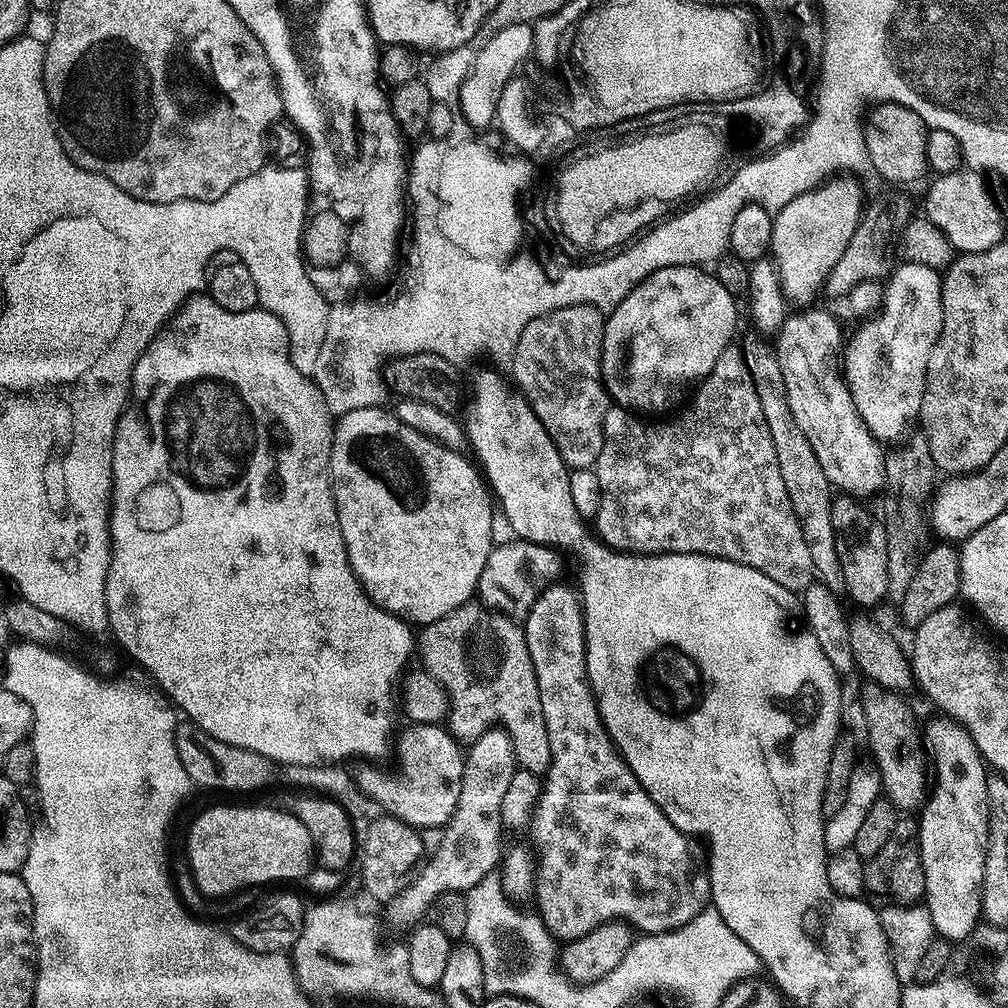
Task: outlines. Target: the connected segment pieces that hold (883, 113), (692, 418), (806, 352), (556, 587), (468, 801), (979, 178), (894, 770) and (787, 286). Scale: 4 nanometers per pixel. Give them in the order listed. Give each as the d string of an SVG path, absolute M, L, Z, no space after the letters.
M876 102L871 105L868 117L862 120L862 148L868 151L872 168L884 180L892 184L912 184L920 175L928 172L926 162L926 138L928 125L901 104Z
M729 346L722 350L714 370L699 381L696 390L692 405L669 424L643 424L643 419L629 409L609 407L602 450L594 465L598 486L602 486L602 506L594 518L595 535L615 551L641 556L668 552L717 556L750 566L766 578L774 578L778 586L803 594L816 576L811 546L802 536L786 492L774 441L741 349Z
M800 310L797 316L788 314L781 325L779 331L774 336L774 345L777 354L777 360L781 364L782 376L785 379L786 394L789 398L791 413L794 414L794 419L798 422L798 426L802 428L802 433L806 434L806 438L810 440L810 444L814 448L815 454L818 456L818 461L821 462L823 470L825 470L826 478L833 489L839 490L841 493L847 494L853 498L865 498L864 496L872 496L876 491L885 487L884 464L886 452L882 447L880 441L874 439L870 434L870 430L866 426L866 422L862 422L862 418L858 414L858 410L852 401L852 395L848 389L848 381L845 380L842 371L842 340L840 344L840 327L841 321L832 315L831 311L824 310L824 312L808 312L812 310Z
M552 582L547 585L537 595L532 604L528 615L523 617L522 627L526 646L530 652L530 662L534 664L534 674L538 678L538 690L542 698L542 718L546 718L546 734L550 734L550 766L542 780L540 789L540 802L536 807L536 813L532 816L530 833L532 832L531 843L540 844L538 847L538 869L536 871L536 890L534 893L534 902L540 906L539 915L543 920L548 931L552 933L557 941L567 942L577 940L586 934L590 934L598 926L620 922L639 930L644 934L654 932L674 932L686 922L690 922L700 912L703 912L710 900L712 884L708 881L708 866L705 857L695 848L695 843L690 842L689 837L662 814L662 810L652 801L650 794L634 778L630 766L620 757L612 742L608 739L607 732L604 731L600 722L600 712L596 709L596 700L592 694L592 687L588 684L588 671L584 666L584 615L582 613L582 604L578 599L577 593L572 592L561 582Z
M493 726L487 732L483 732L477 740L471 741L469 748L472 749L467 749L464 757L462 794L458 794L458 806L451 820L443 829L442 835L444 837L440 840L440 849L433 854L432 861L428 865L425 863L419 869L415 880L409 883L408 887L394 901L394 907L404 916L423 917L427 913L428 907L439 896L447 892L467 893L469 888L482 882L482 878L486 878L486 874L497 871L498 865L501 863L500 839L506 835L506 829L502 822L502 797L506 794L507 788L510 787L510 778L514 778L514 774L518 770L516 755L512 749L512 740L503 727Z
M961 170L954 174L936 176L928 188L928 197L922 208L923 215L934 222L942 234L946 234L957 253L990 250L1005 239L1004 216L984 180L987 179L979 172Z
M868 686L864 692L862 719L866 725L868 746L875 756L874 763L880 772L880 783L887 799L897 806L920 806L926 799L926 753L922 747L921 725L916 725L916 716L904 699L901 693L889 692L887 688L879 686Z
M833 175L831 178L819 184L817 188L811 188L808 192L798 194L794 202L786 202L780 212L775 213L772 222L772 246L771 255L780 270L781 286L784 295L796 306L808 306L816 295L820 296L824 282L830 270L838 263L838 258L846 251L846 246L850 243L850 238L854 235L854 230L858 229L861 216L866 207L864 192L860 189L860 184L852 176Z

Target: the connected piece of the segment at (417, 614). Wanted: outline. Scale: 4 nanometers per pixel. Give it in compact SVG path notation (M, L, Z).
M383 407L350 410L350 414L339 417L332 430L332 453L330 454L330 470L332 475L332 497L338 510L338 526L342 530L342 542L346 542L346 550L350 558L350 566L359 578L364 592L379 608L394 614L400 620L408 621L412 626L423 626L438 622L446 614L458 610L469 603L477 595L482 566L486 566L486 558L490 558L494 547L492 540L492 508L494 512L494 496L490 491L479 467L467 455L455 448L447 448L444 444L421 436L418 430L410 430L406 422L402 422L391 411L383 412Z

